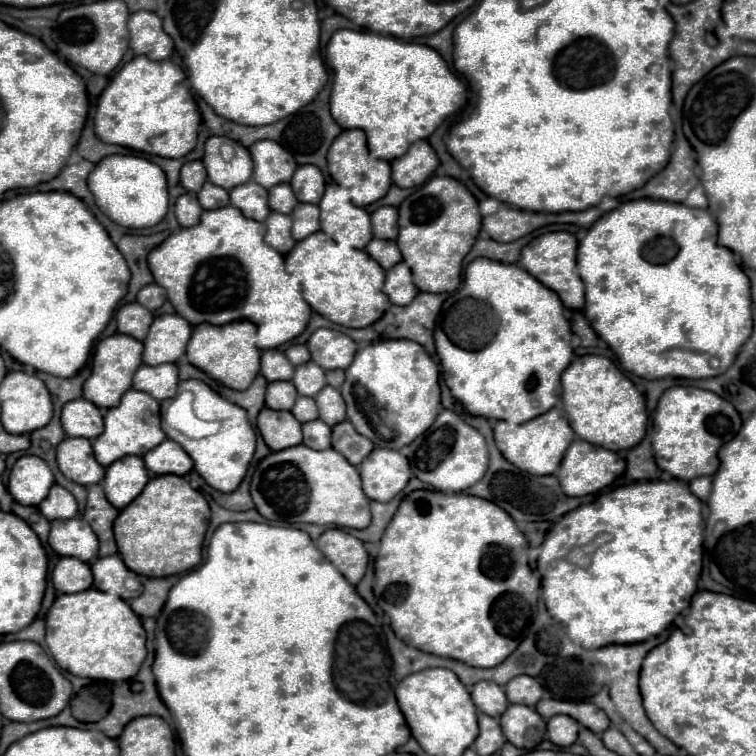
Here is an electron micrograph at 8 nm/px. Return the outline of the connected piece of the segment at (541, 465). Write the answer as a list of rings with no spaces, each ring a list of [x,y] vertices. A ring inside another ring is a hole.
[[[551,408],[549,412],[525,422],[525,424],[509,424],[505,420],[499,420],[495,424],[495,444],[501,450],[503,458],[509,460],[513,466],[517,466],[523,472],[529,472],[533,476],[541,474],[553,474],[557,466],[561,464],[561,458],[567,450],[567,446],[573,442],[575,434],[565,418],[565,412],[559,408]]]

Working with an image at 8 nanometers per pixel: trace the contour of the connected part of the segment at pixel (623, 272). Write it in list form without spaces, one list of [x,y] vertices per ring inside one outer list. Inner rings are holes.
[[[641,198],[623,202],[619,208],[603,214],[587,232],[587,236],[579,242],[577,250],[577,266],[579,266],[579,276],[585,284],[585,318],[593,326],[593,330],[611,346],[615,356],[619,358],[623,370],[631,372],[635,376],[645,378],[645,380],[657,380],[657,378],[713,378],[723,374],[731,364],[745,340],[749,338],[753,330],[753,320],[751,320],[751,282],[741,270],[739,262],[733,260],[733,252],[729,248],[723,248],[717,244],[717,222],[715,218],[701,208],[689,208],[685,204],[675,204],[665,200],[651,200],[651,198]]]

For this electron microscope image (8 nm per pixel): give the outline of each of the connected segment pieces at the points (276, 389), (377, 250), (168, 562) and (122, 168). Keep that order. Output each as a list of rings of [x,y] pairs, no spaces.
[[[271,382],[267,386],[265,402],[267,402],[267,408],[271,410],[291,410],[297,396],[299,394],[291,382]]]
[[[373,238],[369,242],[369,246],[365,248],[365,252],[377,260],[381,264],[383,270],[389,270],[393,268],[397,262],[401,262],[401,252],[397,248],[397,242],[385,242],[385,240],[379,240],[379,238]]]
[[[175,474],[153,476],[145,490],[115,520],[115,542],[129,570],[163,578],[183,574],[201,562],[201,546],[209,524],[209,504],[191,484]]]
[[[113,154],[103,158],[87,178],[97,208],[113,222],[125,228],[151,228],[159,224],[169,210],[169,192],[165,172],[147,158],[133,154]]]

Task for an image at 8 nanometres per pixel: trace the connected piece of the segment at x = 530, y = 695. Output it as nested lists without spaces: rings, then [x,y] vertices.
[[[515,676],[505,684],[505,694],[511,704],[523,704],[523,706],[535,706],[541,698],[541,684],[531,676]]]

